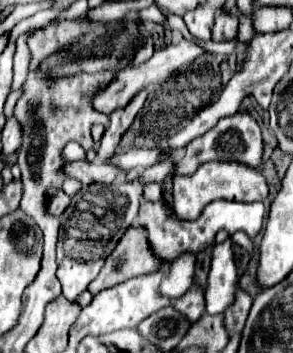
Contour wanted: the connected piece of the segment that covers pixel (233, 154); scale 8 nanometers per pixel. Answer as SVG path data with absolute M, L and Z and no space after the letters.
M236 114L236 116L228 116L222 118L212 130L208 130L204 136L192 140L186 146L184 156L177 163L176 174L192 174L194 170L198 170L198 166L202 162L210 162L210 160L230 160L230 162L242 162L250 168L262 168L262 154L264 154L264 140L262 140L262 132L258 122L250 116L250 114Z

